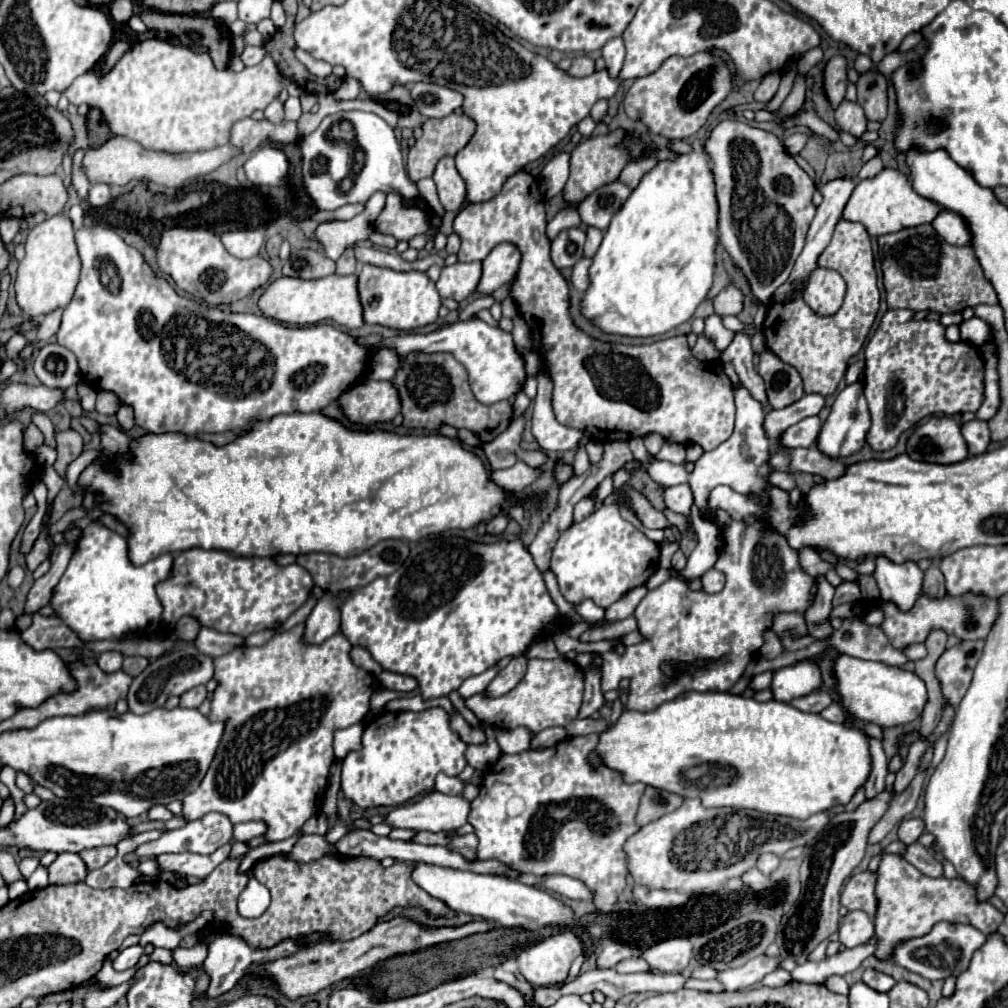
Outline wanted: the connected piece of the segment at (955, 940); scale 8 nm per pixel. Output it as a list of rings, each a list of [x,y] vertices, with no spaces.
[[[940,922],[932,928],[932,932],[928,932],[928,936],[918,936],[916,940],[904,940],[904,944],[896,944],[896,952],[892,952],[892,962],[928,980],[944,980],[948,976],[958,976],[960,972],[964,972],[972,954],[984,942],[986,936],[968,924]]]

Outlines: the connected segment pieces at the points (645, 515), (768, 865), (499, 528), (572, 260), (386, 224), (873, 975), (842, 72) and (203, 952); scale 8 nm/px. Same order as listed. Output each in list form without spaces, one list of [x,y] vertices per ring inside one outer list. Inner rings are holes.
[[[624,486],[624,490],[628,492],[628,496],[632,498],[632,504],[634,504],[634,510],[642,522],[644,528],[650,528],[650,530],[666,530],[666,528],[672,528],[672,524],[664,518],[664,514],[660,510],[656,510],[642,494],[630,490]]]
[[[762,854],[762,856],[758,858],[758,862],[756,862],[756,868],[758,868],[762,874],[770,876],[770,874],[778,868],[778,862],[780,862],[780,858],[778,858],[776,854]]]
[[[496,516],[496,518],[492,518],[486,524],[486,532],[488,534],[502,534],[504,528],[506,528],[506,524],[508,524],[508,518],[506,516]]]
[[[580,228],[562,230],[552,240],[552,262],[558,270],[572,268],[584,256],[584,240],[586,234]]]
[[[386,196],[384,208],[376,218],[374,230],[380,234],[390,234],[396,240],[408,240],[420,232],[432,236],[426,224],[426,214],[420,208],[404,206],[400,196]]]
[[[864,970],[862,982],[868,984],[870,988],[878,990],[878,992],[888,992],[896,984],[896,980],[892,980],[892,976],[888,976],[884,972],[878,972],[878,970]]]
[[[834,56],[834,58],[830,58],[830,62],[826,64],[826,70],[824,70],[824,90],[834,108],[844,100],[846,86],[848,86],[846,58]]]
[[[202,943],[196,944],[192,948],[175,948],[173,952],[173,962],[180,967],[191,965],[201,965],[208,954],[208,946]]]

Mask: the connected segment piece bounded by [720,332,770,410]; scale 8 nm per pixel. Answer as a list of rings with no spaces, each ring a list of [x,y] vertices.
[[[740,332],[732,338],[732,342],[728,344],[728,348],[720,354],[720,360],[722,362],[734,366],[736,374],[740,376],[740,382],[748,388],[748,392],[756,400],[760,400],[766,406],[766,410],[770,410],[768,400],[766,400],[766,392],[764,392],[764,382],[758,376],[752,358],[754,358],[752,342],[750,342],[750,338],[746,334],[740,334]]]

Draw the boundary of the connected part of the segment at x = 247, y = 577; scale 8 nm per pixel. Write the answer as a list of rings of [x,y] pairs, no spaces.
[[[192,548],[192,550],[184,550],[184,552],[174,556],[172,574],[170,574],[170,578],[156,584],[156,592],[158,592],[158,598],[164,606],[164,612],[160,616],[160,624],[168,626],[170,630],[174,630],[176,622],[182,616],[192,616],[206,628],[246,638],[254,632],[284,624],[292,612],[296,612],[302,604],[306,604],[314,596],[312,594],[314,580],[298,564],[280,566],[272,558],[240,558],[240,556],[228,554],[224,550]]]

